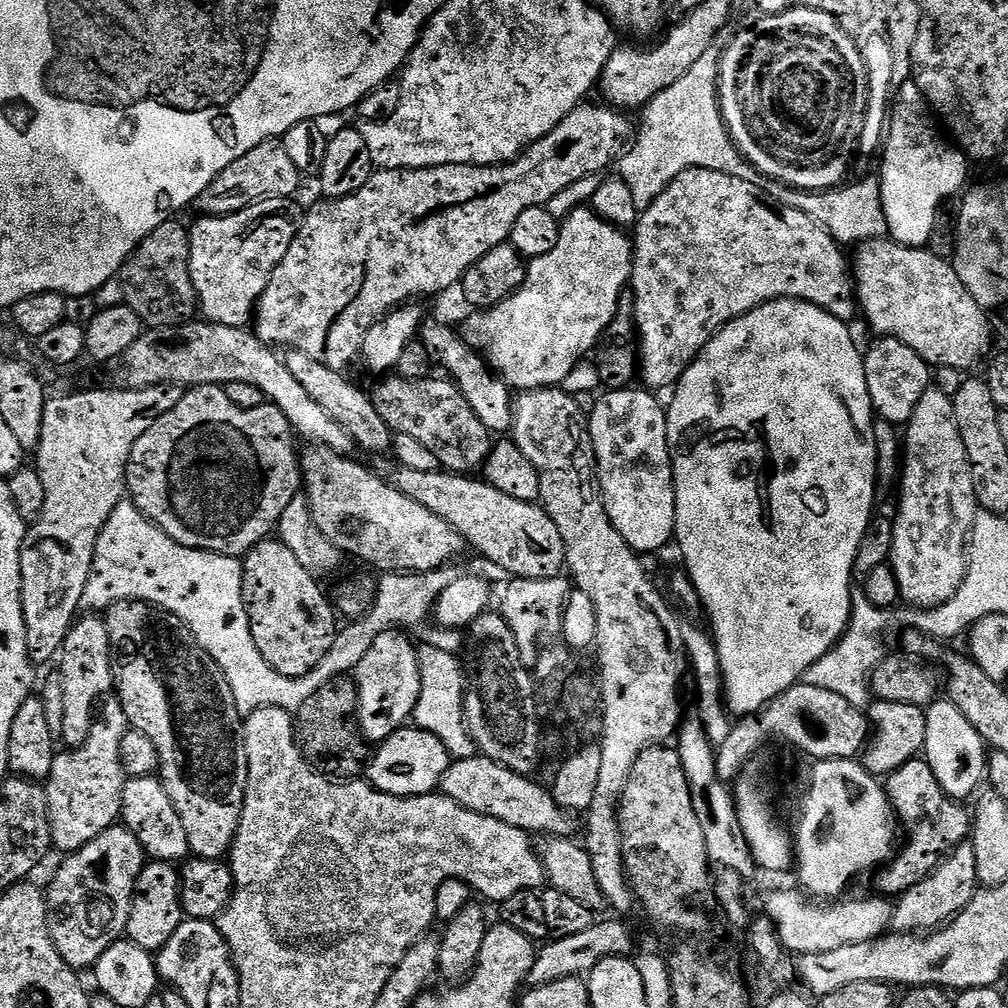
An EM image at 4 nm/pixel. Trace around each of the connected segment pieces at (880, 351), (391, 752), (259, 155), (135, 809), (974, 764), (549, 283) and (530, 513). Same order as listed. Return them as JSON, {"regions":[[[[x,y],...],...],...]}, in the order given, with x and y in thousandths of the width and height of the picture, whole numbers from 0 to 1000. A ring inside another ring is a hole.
{"regions":[[[[878,333],[868,338],[856,350],[859,367],[859,387],[863,391],[865,408],[881,421],[900,422],[901,417],[911,404],[921,385],[926,384],[927,369],[922,361],[911,352],[899,339]]],[[[412,720],[397,722],[387,732],[376,735],[373,751],[363,758],[363,773],[375,784],[392,790],[427,790],[436,783],[448,749],[431,728]]],[[[277,138],[265,139],[252,145],[252,149],[240,157],[228,161],[228,165],[224,165],[224,169],[220,169],[220,173],[216,173],[212,181],[204,185],[204,188],[200,188],[192,200],[192,206],[195,206],[195,211],[204,214],[227,214],[258,198],[285,198],[293,195],[293,190],[298,187],[298,179],[300,172],[285,155],[281,142]]],[[[132,770],[124,773],[119,813],[122,820],[131,825],[133,831],[137,831],[148,854],[179,855],[188,848],[181,812],[177,812],[177,804],[173,804],[169,788],[165,788],[162,777],[155,770]]],[[[931,692],[921,699],[919,712],[919,736],[915,747],[921,755],[923,764],[927,764],[927,772],[931,772],[931,780],[938,784],[943,794],[959,795],[959,790],[971,780],[972,774],[978,770],[978,739],[976,733],[962,720],[961,714],[954,709],[954,704],[946,700],[939,692]]],[[[586,205],[570,206],[560,215],[556,223],[554,244],[550,244],[546,252],[531,255],[523,263],[520,283],[497,302],[467,311],[469,313],[458,324],[460,337],[484,358],[484,364],[495,372],[505,386],[527,387],[556,383],[571,361],[590,346],[601,323],[605,323],[615,303],[615,294],[627,277],[628,245],[628,239],[620,227],[612,226],[604,218],[598,218]]],[[[385,454],[378,455],[376,460],[376,471],[385,479],[403,490],[403,494],[411,494],[415,502],[423,502],[427,510],[435,510],[435,514],[446,518],[467,547],[469,544],[490,563],[505,567],[505,572],[533,575],[550,573],[561,566],[563,555],[558,530],[554,528],[550,514],[546,514],[535,499],[506,494],[506,490],[500,490],[483,476],[464,470],[407,466]]]]}

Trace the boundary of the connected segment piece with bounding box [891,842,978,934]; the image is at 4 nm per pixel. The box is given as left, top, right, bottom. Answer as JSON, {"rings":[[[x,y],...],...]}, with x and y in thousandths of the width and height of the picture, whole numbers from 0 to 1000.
{"rings":[[[963,836],[951,837],[945,845],[934,853],[924,869],[920,869],[911,879],[899,883],[888,894],[885,903],[884,924],[889,927],[920,927],[937,920],[946,913],[958,898],[967,891],[970,884],[970,861],[966,855]]]}

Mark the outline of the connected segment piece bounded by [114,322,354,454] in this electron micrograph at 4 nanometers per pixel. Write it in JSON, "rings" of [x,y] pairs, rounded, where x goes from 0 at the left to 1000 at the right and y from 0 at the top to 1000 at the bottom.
{"rings":[[[184,319],[174,325],[147,325],[139,332],[137,339],[125,347],[115,365],[114,384],[144,385],[154,381],[177,381],[184,386],[205,386],[205,381],[225,383],[232,379],[244,379],[260,387],[263,398],[280,410],[288,419],[295,434],[302,433],[311,441],[326,444],[342,450],[350,447],[351,441],[347,431],[304,391],[292,371],[284,367],[281,352],[271,342],[260,339],[253,328],[246,325],[233,325],[205,319]]]}

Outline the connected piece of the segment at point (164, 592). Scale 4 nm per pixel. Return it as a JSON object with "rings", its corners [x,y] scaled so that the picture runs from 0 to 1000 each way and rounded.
{"rings":[[[124,494],[119,497],[117,502],[113,502],[113,510],[109,510],[109,514],[106,515],[105,522],[102,523],[101,530],[98,531],[97,538],[94,540],[94,552],[93,558],[90,560],[89,573],[85,577],[85,585],[81,587],[81,597],[79,598],[79,604],[82,608],[93,608],[97,609],[106,606],[107,602],[111,599],[115,599],[119,595],[144,595],[147,599],[153,599],[156,603],[162,603],[165,607],[172,607],[175,612],[178,613],[181,618],[188,624],[190,630],[194,632],[195,637],[200,641],[200,645],[204,645],[204,649],[208,653],[212,653],[212,657],[216,662],[224,669],[224,677],[228,677],[228,685],[232,685],[232,696],[236,700],[236,704],[239,708],[245,708],[256,704],[257,702],[283,702],[285,706],[293,707],[294,703],[300,700],[300,696],[304,696],[304,692],[308,692],[308,688],[315,688],[315,685],[319,685],[319,681],[323,681],[323,677],[333,675],[337,671],[345,671],[346,669],[352,668],[355,657],[359,657],[359,653],[363,653],[363,645],[367,645],[367,641],[371,641],[371,633],[375,633],[375,629],[380,627],[388,627],[390,625],[400,624],[400,619],[406,619],[407,622],[417,623],[418,636],[421,639],[431,641],[435,645],[442,645],[443,647],[455,648],[456,642],[461,642],[462,635],[460,635],[455,626],[450,623],[438,623],[436,619],[429,616],[431,611],[431,604],[433,601],[433,595],[437,591],[437,584],[438,582],[438,574],[437,575],[438,568],[436,566],[431,567],[382,567],[376,572],[373,580],[373,592],[371,597],[366,601],[364,607],[360,611],[350,614],[348,617],[334,626],[331,637],[327,641],[327,645],[323,649],[323,653],[319,653],[319,657],[315,657],[315,661],[311,667],[306,667],[303,671],[281,671],[276,669],[276,665],[272,665],[264,657],[264,653],[260,653],[260,649],[256,645],[256,641],[252,637],[252,629],[250,628],[250,622],[248,621],[248,613],[246,612],[246,601],[242,593],[242,562],[241,559],[235,553],[232,552],[221,552],[215,548],[201,548],[198,544],[186,544],[181,542],[177,538],[173,538],[173,534],[166,532],[158,522],[152,516],[146,516],[141,510],[141,506],[137,506],[137,502],[131,499],[130,495]]]}

